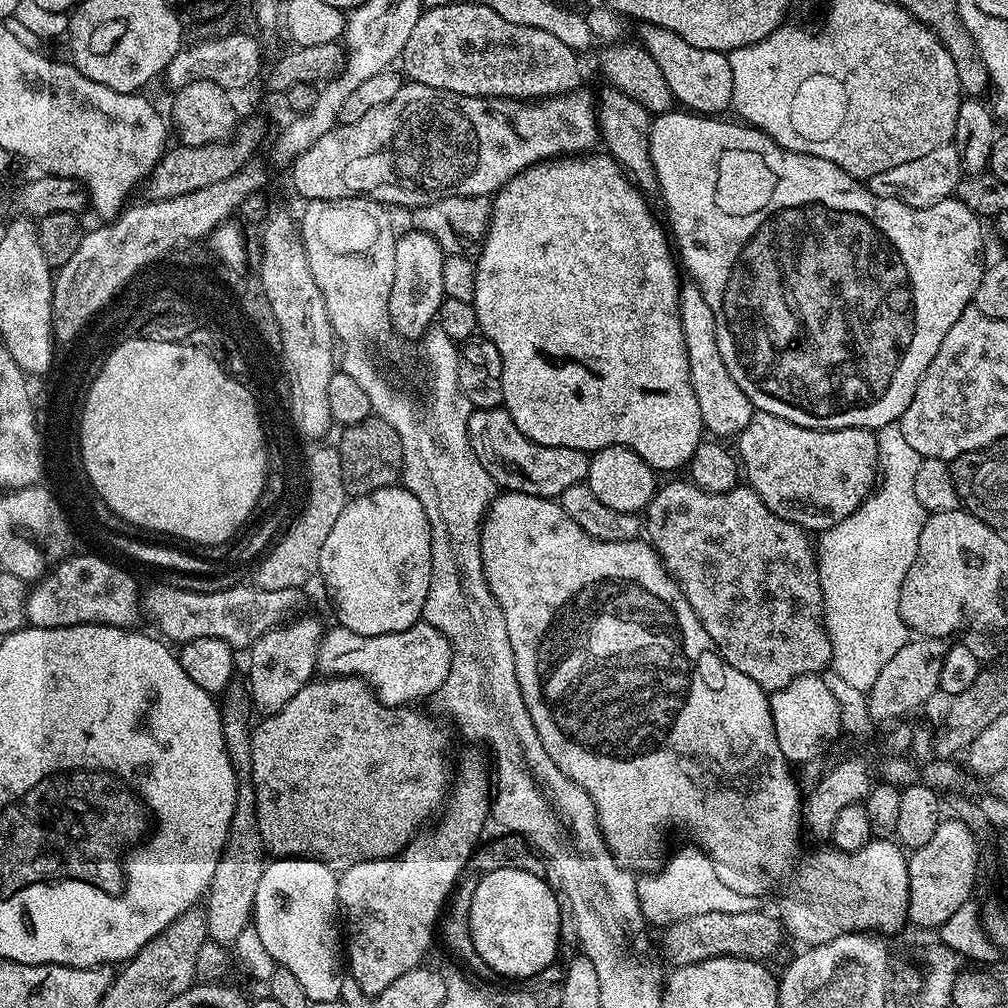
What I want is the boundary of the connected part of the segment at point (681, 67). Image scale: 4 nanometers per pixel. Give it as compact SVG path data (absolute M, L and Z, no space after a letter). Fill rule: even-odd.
M644 24L641 29L639 43L658 62L658 70L662 70L662 78L666 78L672 88L672 98L677 105L697 114L720 114L724 107L731 105L734 74L730 74L730 62L725 53L690 46L686 38L662 26Z

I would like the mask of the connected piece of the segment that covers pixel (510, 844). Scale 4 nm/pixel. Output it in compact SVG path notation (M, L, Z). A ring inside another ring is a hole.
M506 834L496 840L481 843L478 848L481 864L478 871L474 868L467 869L458 879L451 898L449 899L447 910L443 915L440 924L440 939L446 944L447 948L478 976L481 981L491 979L493 972L485 963L482 962L481 955L474 949L472 931L469 928L470 907L474 898L474 893L478 888L481 873L492 872L496 868L522 869L535 876L544 876L547 873L545 861L531 848L531 845L523 837Z

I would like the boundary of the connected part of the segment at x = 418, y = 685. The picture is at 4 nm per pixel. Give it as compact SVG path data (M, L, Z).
M419 620L406 631L391 632L390 634L362 635L356 634L349 628L335 625L329 627L320 640L318 658L316 659L317 671L325 677L357 676L371 686L375 695L384 705L392 707L405 707L414 703L418 698L433 697L439 692L442 682L450 672L452 651L449 640L434 626Z

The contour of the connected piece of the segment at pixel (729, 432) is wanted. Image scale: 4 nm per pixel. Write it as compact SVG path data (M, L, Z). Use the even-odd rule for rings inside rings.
M685 283L680 290L680 317L682 318L682 338L686 338L686 358L690 362L690 382L694 386L694 398L698 398L698 410L702 414L704 431L709 437L739 437L746 426L750 426L753 406L750 398L742 394L742 386L730 378L726 362L722 362L722 353L718 351L718 330L706 298L696 284Z

